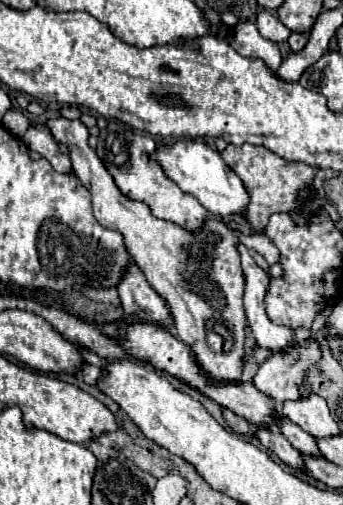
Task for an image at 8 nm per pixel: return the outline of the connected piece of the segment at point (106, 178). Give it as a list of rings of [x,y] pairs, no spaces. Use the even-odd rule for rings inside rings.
[[[56,117],[56,119],[50,119],[46,125],[50,127],[50,131],[58,139],[58,143],[68,145],[74,173],[78,175],[82,185],[92,193],[94,217],[102,223],[102,227],[120,231],[124,235],[124,241],[126,241],[126,247],[128,247],[132,259],[142,269],[148,283],[158,291],[158,295],[162,295],[166,299],[166,303],[168,303],[168,307],[174,315],[176,335],[186,345],[192,347],[192,351],[194,351],[200,367],[206,371],[206,375],[210,375],[212,379],[240,379],[240,375],[242,375],[242,355],[244,355],[246,313],[244,313],[244,303],[242,303],[244,279],[242,279],[242,269],[240,269],[240,255],[236,251],[238,237],[222,221],[216,221],[216,219],[208,219],[206,227],[202,227],[202,231],[198,231],[198,235],[194,235],[190,231],[182,231],[182,227],[178,227],[174,223],[166,223],[162,219],[156,219],[154,215],[150,215],[150,209],[144,203],[126,199],[118,191],[118,187],[114,185],[114,179],[110,177],[106,167],[98,159],[96,151],[90,149],[88,127],[80,119],[70,121],[70,119],[64,119],[64,117]],[[208,331],[230,333],[228,343],[222,347],[222,351],[214,351],[208,345]]]

